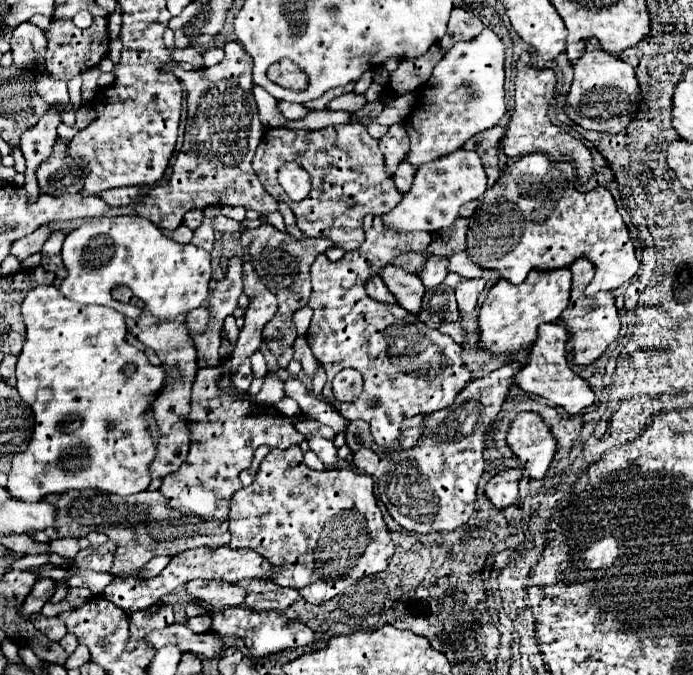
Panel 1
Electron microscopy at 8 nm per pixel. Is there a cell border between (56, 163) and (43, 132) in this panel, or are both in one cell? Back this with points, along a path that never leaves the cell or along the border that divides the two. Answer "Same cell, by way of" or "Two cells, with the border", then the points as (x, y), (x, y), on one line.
Two cells, with the border (40, 189), (36, 179), (36, 171), (51, 156), (54, 145), (59, 139)

